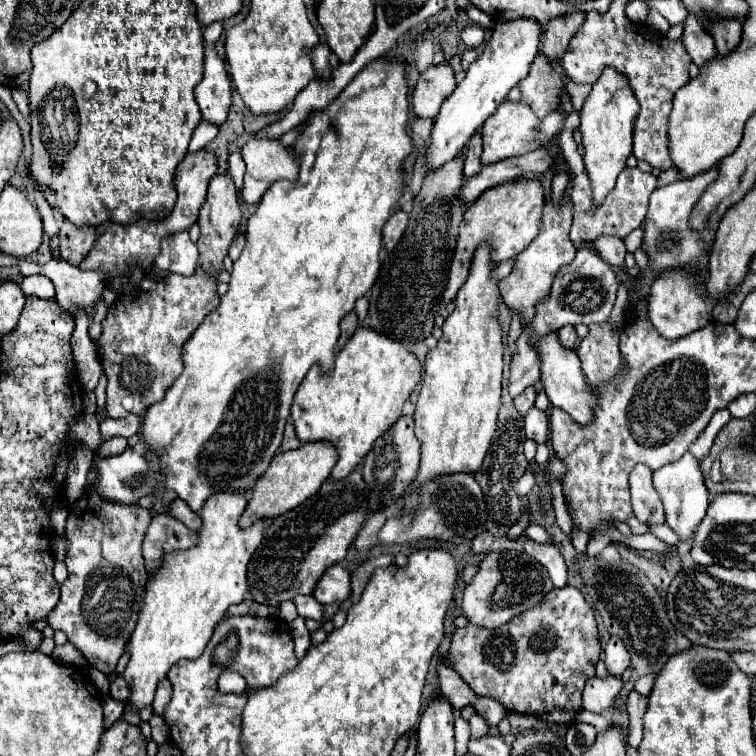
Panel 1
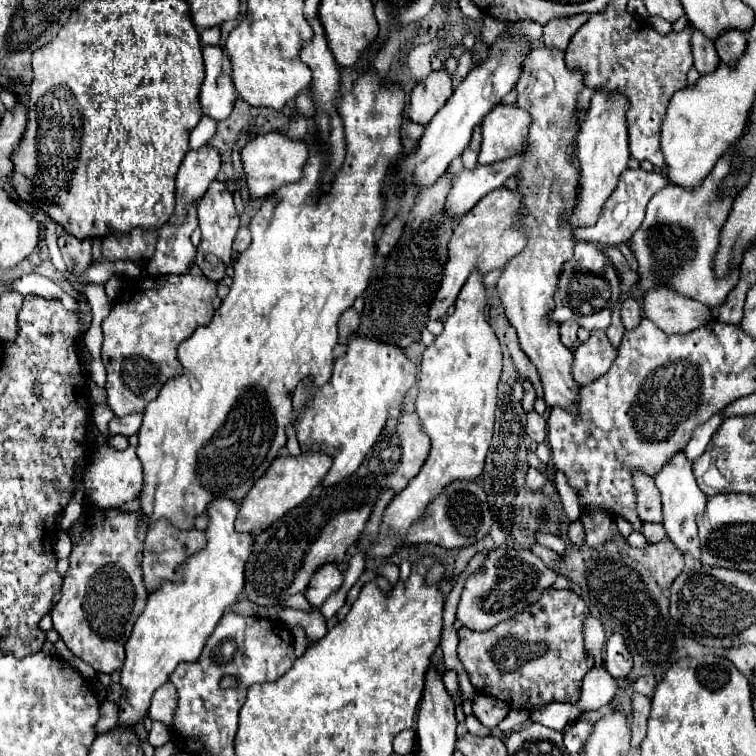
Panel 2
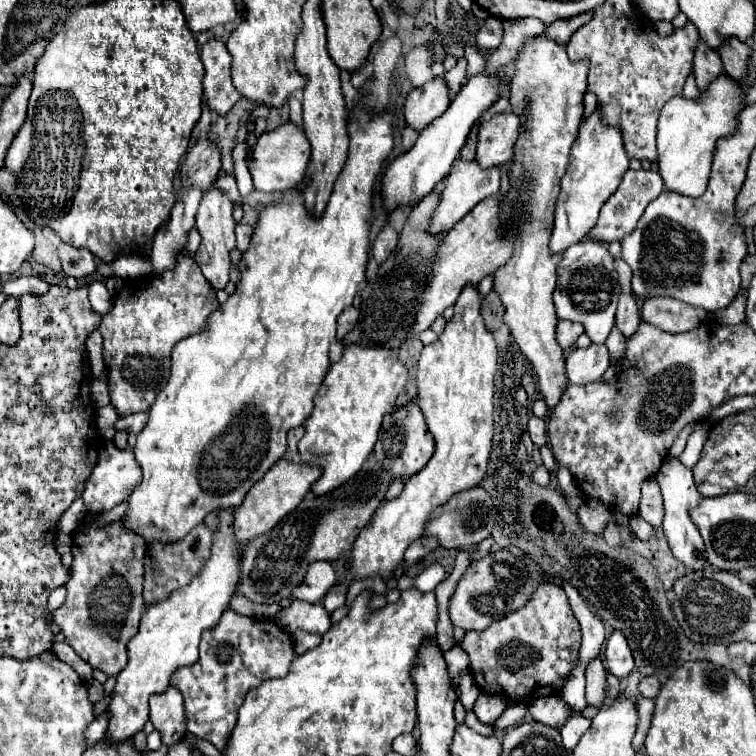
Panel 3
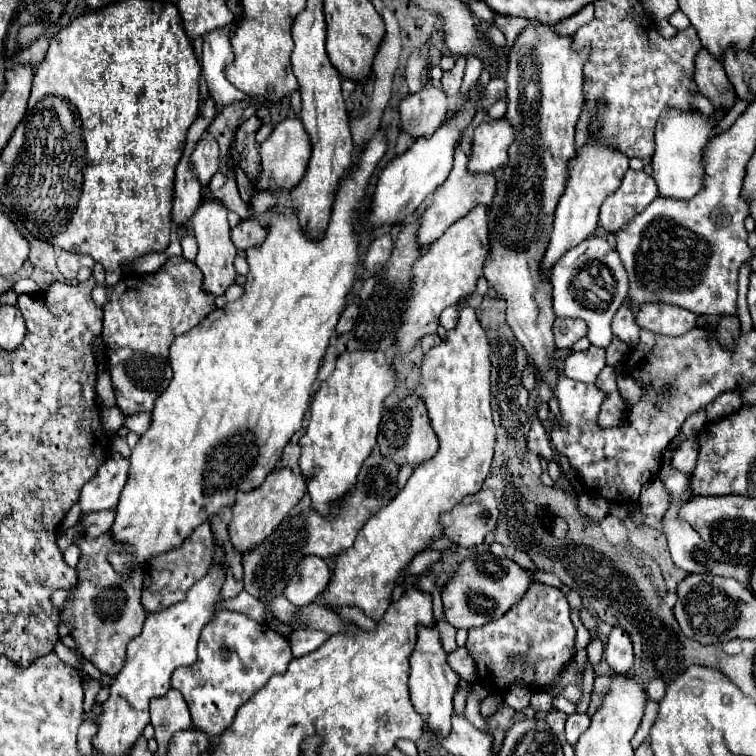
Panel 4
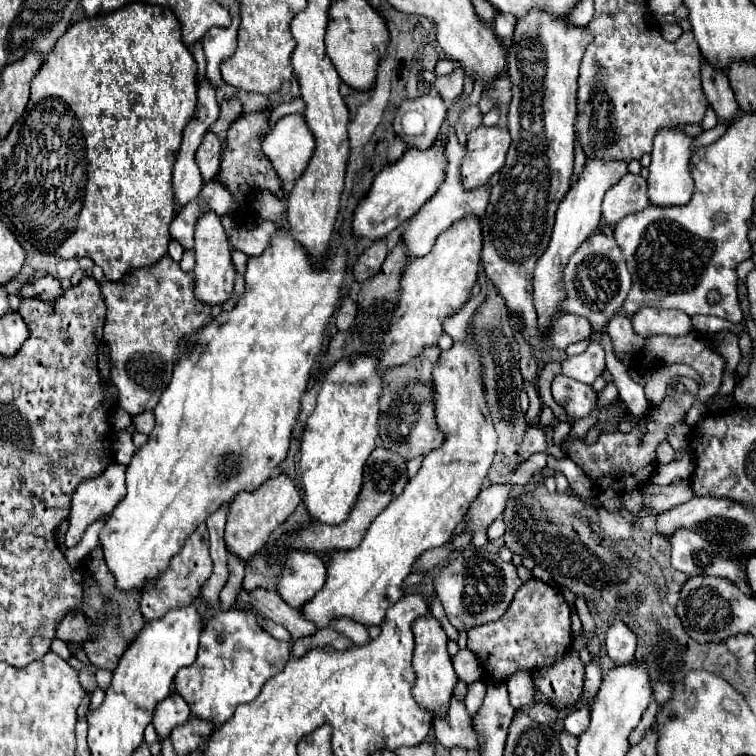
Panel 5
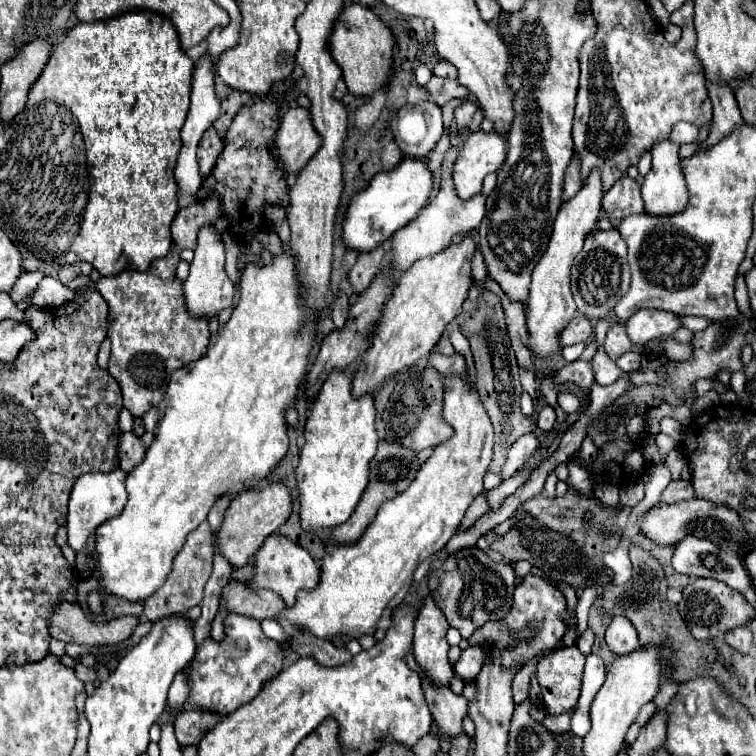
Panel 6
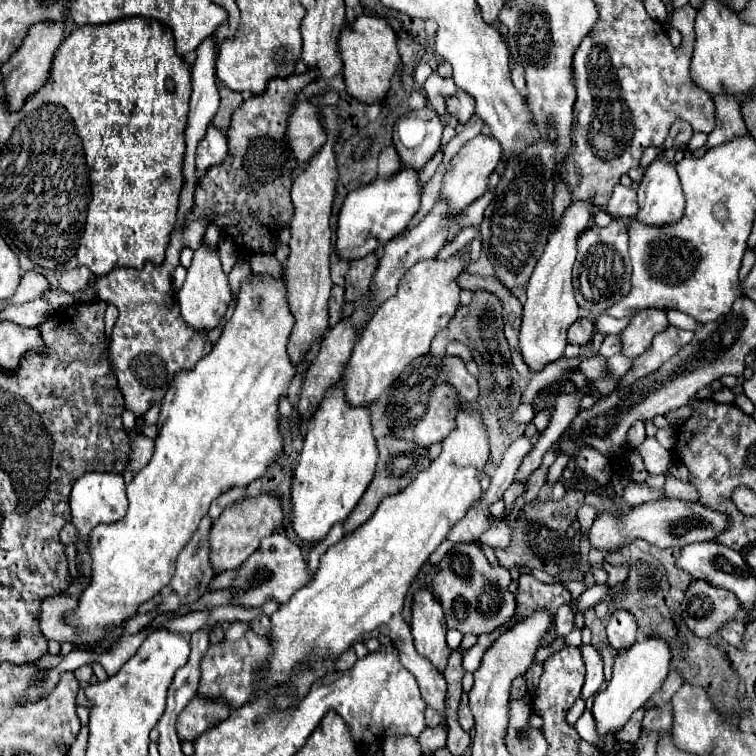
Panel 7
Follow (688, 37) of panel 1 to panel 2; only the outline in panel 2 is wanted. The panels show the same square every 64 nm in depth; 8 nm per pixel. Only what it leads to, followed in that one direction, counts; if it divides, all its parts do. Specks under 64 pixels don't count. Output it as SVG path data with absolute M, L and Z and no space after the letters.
M692 32L692 54L694 54L694 68L700 72L700 76L714 72L720 64L720 58L716 54L714 42L708 40L702 32Z

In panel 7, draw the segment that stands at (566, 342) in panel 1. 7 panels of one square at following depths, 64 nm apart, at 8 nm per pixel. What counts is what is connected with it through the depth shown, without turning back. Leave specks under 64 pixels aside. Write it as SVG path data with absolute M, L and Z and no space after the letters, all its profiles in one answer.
M578 318L570 328L568 328L568 344L578 344L578 346L584 346L584 344L590 344L592 342L592 336L594 336L594 322L592 318Z

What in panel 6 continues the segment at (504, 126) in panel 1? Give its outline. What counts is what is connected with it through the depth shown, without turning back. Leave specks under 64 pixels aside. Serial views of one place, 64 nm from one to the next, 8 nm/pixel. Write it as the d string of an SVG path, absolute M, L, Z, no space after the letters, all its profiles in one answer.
M474 132L458 152L452 180L456 194L462 200L476 196L482 190L486 174L496 172L506 158L506 138L496 132Z

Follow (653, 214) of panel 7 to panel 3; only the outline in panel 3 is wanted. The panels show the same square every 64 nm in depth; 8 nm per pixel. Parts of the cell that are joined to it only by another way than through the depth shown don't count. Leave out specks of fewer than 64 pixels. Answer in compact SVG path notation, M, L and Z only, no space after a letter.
M730 76L716 78L700 100L676 96L660 112L658 118L658 174L664 180L664 190L682 196L700 196L706 190L716 140L736 132L738 114L744 102L742 86Z

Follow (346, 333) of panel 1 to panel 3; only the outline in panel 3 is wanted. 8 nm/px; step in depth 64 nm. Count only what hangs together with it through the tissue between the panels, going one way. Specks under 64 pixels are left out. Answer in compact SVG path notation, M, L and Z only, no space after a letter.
M354 306L346 308L346 310L338 316L338 340L342 340L344 334L348 334L348 332L354 328L356 320L358 320L358 308L354 308Z

